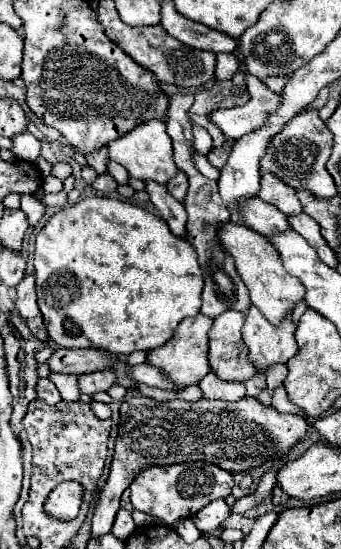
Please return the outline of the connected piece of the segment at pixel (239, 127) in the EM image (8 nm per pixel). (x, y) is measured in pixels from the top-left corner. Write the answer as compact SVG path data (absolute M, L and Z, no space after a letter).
M240 64L240 72L244 74L244 84L250 92L248 104L236 108L220 108L210 114L210 122L232 140L238 140L238 136L264 126L266 118L280 106L280 96L266 88L256 76L250 76L250 72L246 72L246 64Z

